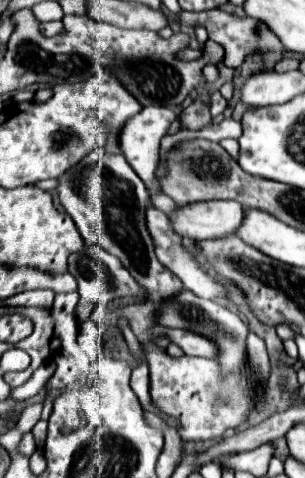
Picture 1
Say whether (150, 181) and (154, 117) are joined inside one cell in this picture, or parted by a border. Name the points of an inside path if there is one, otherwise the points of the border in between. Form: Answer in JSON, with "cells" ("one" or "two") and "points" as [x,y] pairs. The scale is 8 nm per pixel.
{"cells":"one","points":[[149,180],[158,123]]}

